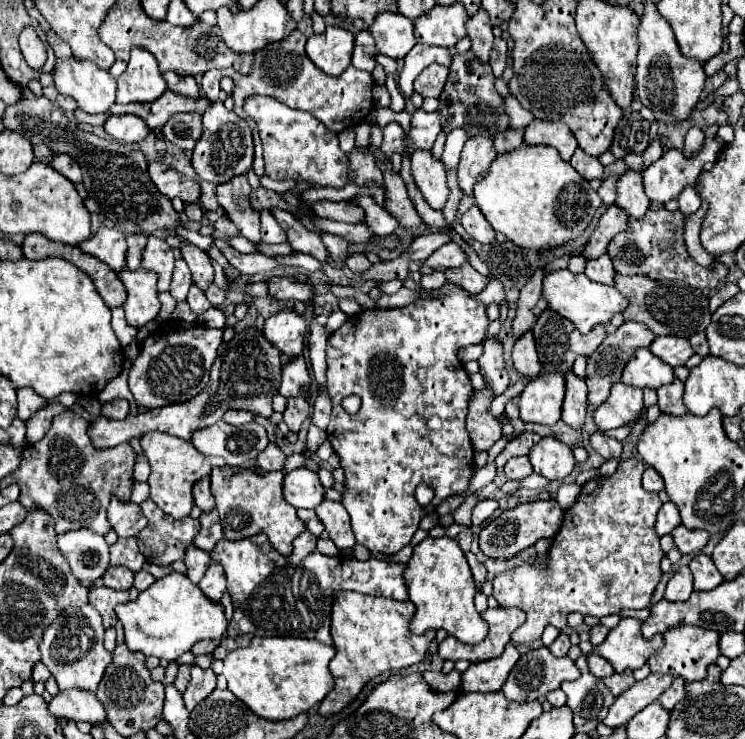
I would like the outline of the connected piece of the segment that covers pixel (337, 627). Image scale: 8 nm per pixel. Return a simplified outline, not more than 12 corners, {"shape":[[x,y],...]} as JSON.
{"shape":[[341,594],[333,604],[329,718],[387,670],[419,664],[413,602]]}

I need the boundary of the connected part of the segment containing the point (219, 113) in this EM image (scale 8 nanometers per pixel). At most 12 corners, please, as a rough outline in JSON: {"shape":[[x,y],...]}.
{"shape":[[213,102],[191,164],[223,184],[253,164],[247,120]]}

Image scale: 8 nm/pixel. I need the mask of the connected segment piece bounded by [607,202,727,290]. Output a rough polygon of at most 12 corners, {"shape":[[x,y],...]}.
{"shape":[[651,202],[607,248],[615,270],[717,288],[707,270],[687,254],[685,214]]}

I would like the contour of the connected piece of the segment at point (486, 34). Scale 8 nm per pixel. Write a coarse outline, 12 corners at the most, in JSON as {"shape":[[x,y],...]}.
{"shape":[[483,8],[467,20],[471,52],[489,64],[493,26]]}

